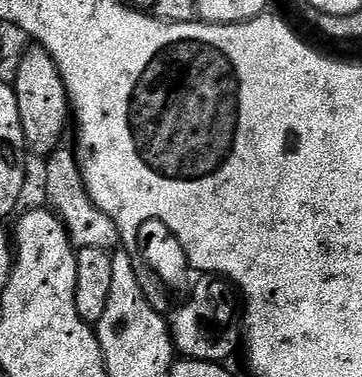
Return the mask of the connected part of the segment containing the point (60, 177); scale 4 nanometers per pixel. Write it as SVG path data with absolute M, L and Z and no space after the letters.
M60 147L47 157L46 174L44 176L44 192L48 202L47 207L64 222L68 238L76 249L102 248L115 249L120 242L117 226L105 213L100 212L89 198L85 190L84 178L81 176L80 166L75 153L67 147Z

